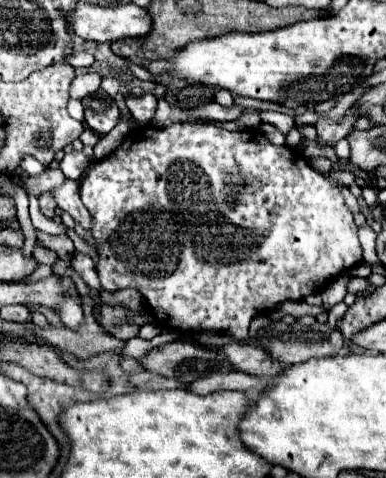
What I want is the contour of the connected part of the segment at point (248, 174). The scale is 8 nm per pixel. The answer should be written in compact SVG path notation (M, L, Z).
M176 122L168 128L152 128L152 126L134 128L130 136L126 136L126 142L122 142L122 146L118 146L118 150L110 154L110 158L98 160L88 168L80 184L80 194L84 206L92 214L92 224L88 232L92 234L94 244L98 248L96 272L100 278L100 290L106 292L118 292L126 288L138 290L156 322L168 330L224 332L230 328L232 338L244 344L248 342L248 328L254 316L274 310L280 302L304 300L314 292L322 292L324 286L328 286L328 282L332 282L334 278L338 278L340 274L362 262L362 246L356 236L356 222L352 218L352 212L344 204L340 188L328 182L320 172L312 170L302 154L298 154L288 146L274 146L264 138L264 134L254 130L228 132L216 126L190 126L182 122Z

